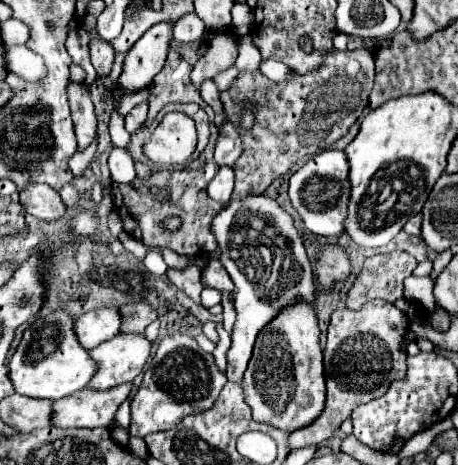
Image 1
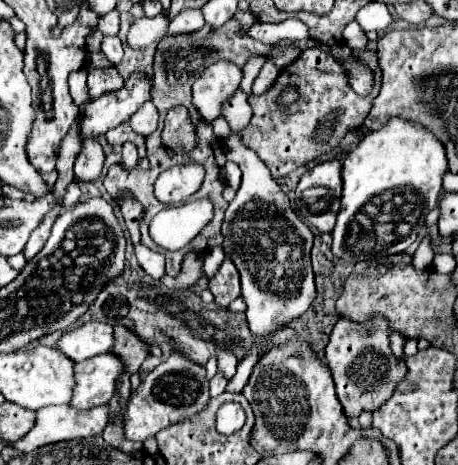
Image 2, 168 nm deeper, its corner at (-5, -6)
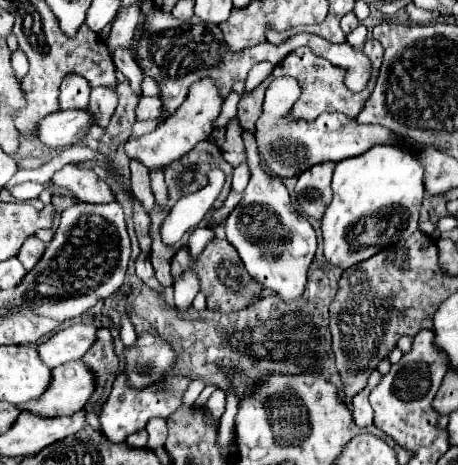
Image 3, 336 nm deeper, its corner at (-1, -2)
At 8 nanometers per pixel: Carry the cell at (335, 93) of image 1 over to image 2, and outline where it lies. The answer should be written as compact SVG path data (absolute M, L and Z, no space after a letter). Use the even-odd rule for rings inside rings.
M318 48L304 50L298 60L280 72L272 88L264 94L248 96L254 114L250 124L242 130L242 140L270 168L274 180L288 176L296 168L306 166L320 156L328 156L350 130L358 130L364 124L372 100L380 90L380 68L376 64L376 52L364 50L358 54L358 60L362 60L366 68L374 68L374 88L370 96L358 96L350 88L350 80L346 80L346 66ZM288 86L298 92L298 98L292 106L280 106L278 98Z

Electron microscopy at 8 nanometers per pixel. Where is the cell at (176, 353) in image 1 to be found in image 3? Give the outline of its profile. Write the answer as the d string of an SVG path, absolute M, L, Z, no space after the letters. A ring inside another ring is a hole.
M120 374L114 382L114 388L106 400L106 404L102 404L100 410L100 432L114 444L122 444L126 442L126 438L138 430L142 430L146 426L146 422L154 416L162 416L168 418L170 412L176 412L182 404L182 396L184 390L188 388L190 380L188 378L178 378L178 376L168 376L162 382L148 386L144 390L134 390L128 386L126 376Z

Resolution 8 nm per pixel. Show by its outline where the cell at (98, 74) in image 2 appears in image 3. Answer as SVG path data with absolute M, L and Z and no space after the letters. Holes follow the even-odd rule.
M92 88L92 94L90 94L90 104L88 104L88 110L92 112L94 116L94 124L100 126L100 128L106 128L112 114L114 114L114 108L116 108L116 92L112 88Z

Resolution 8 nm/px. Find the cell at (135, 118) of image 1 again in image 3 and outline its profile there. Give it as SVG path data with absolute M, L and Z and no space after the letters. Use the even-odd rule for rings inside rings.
M144 96L144 98L138 102L136 118L138 118L138 120L150 120L150 118L158 118L160 112L162 112L162 102L160 102L160 98L148 98L148 96Z

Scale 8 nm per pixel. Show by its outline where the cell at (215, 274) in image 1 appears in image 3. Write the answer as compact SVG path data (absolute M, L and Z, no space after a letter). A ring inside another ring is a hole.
M212 238L208 242L208 246L204 248L204 252L196 258L190 258L188 248L182 246L174 260L172 260L172 278L176 280L184 270L194 270L198 280L200 280L200 290L206 294L206 306L208 310L216 310L216 312L236 312L238 308L246 308L248 304L254 304L262 292L262 286L248 276L236 248L232 244L228 244L228 240L218 240Z

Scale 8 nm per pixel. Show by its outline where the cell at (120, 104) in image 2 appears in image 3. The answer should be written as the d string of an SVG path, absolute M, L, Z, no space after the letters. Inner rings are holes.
M58 110L38 122L38 140L48 148L66 148L84 138L90 126L88 110Z

